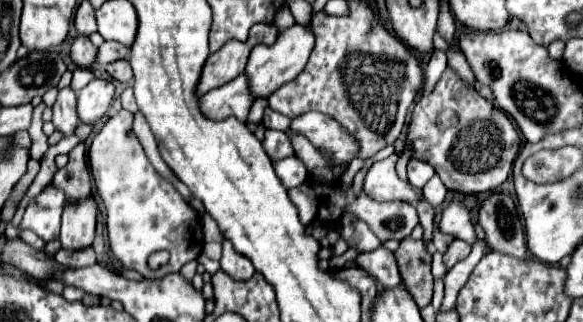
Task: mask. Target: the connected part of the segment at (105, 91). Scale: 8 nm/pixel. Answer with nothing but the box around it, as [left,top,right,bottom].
[77,77,115,123]

